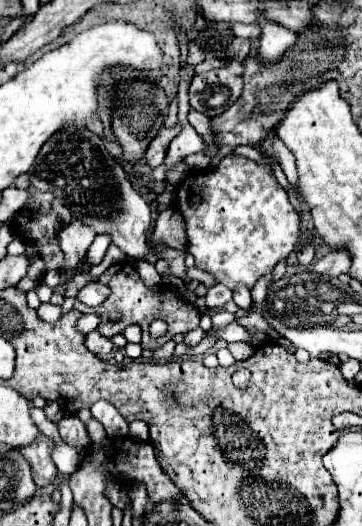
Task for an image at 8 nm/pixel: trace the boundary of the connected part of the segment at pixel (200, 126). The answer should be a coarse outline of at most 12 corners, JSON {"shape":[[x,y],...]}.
{"shape":[[189,109],[189,123],[203,137],[207,145],[211,141],[209,117]]}

